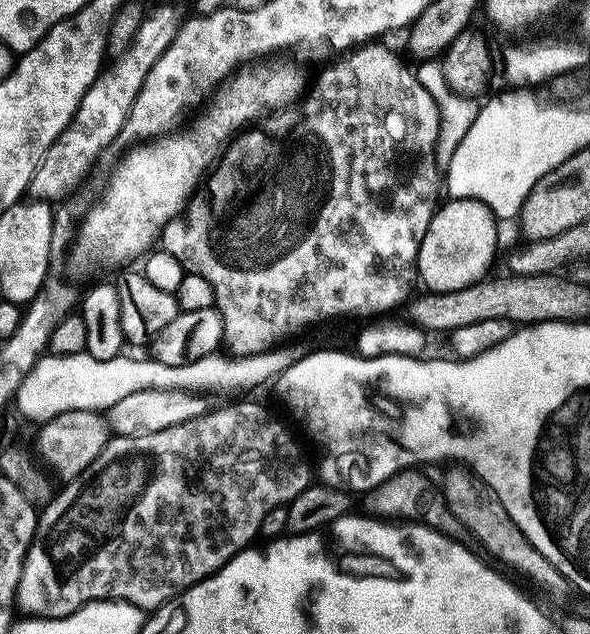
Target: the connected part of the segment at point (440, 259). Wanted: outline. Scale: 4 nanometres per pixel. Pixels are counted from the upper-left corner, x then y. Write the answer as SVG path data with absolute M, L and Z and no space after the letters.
M449 199L448 204L441 203L432 215L430 226L420 243L420 249L416 255L416 272L418 280L429 292L449 292L450 290L462 290L466 286L478 283L489 275L488 267L496 256L496 227L498 221L492 215L492 211L482 202L477 200Z

